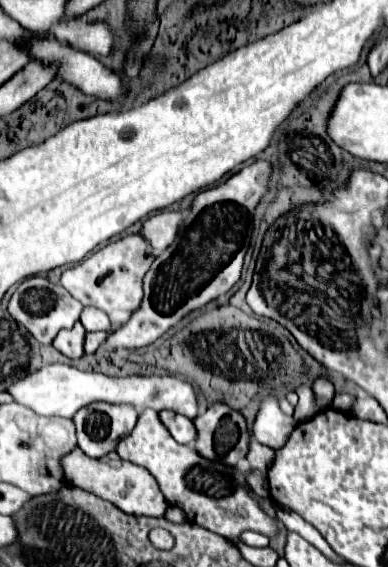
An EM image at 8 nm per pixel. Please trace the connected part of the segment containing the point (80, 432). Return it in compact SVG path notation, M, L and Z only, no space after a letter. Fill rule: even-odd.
M91 402L73 416L77 446L91 458L113 452L117 440L127 436L137 422L137 410L129 404Z

